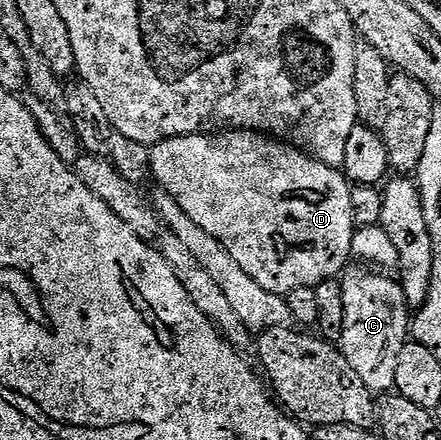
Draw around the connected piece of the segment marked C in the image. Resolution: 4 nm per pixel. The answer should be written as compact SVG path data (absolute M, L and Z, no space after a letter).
M346 276L341 280L344 318L340 352L373 394L388 393L395 388L401 350L411 334L411 309L404 288L394 277Z

